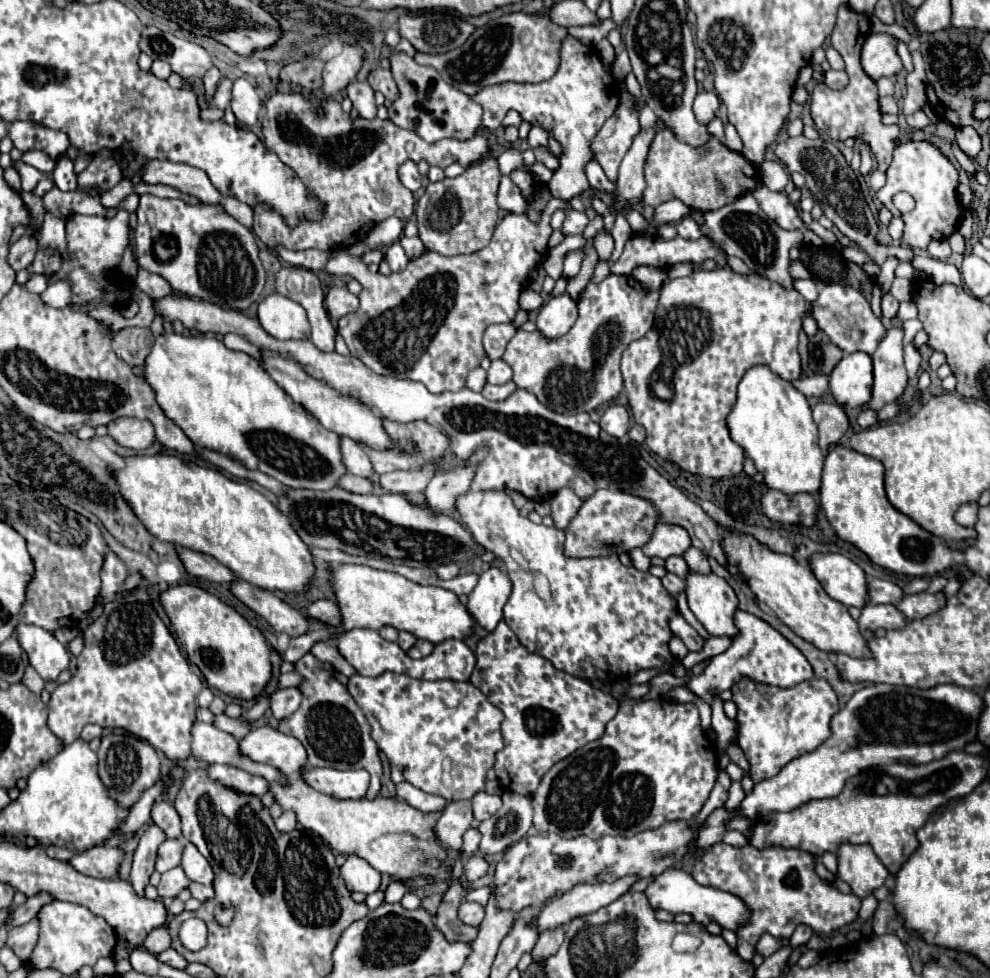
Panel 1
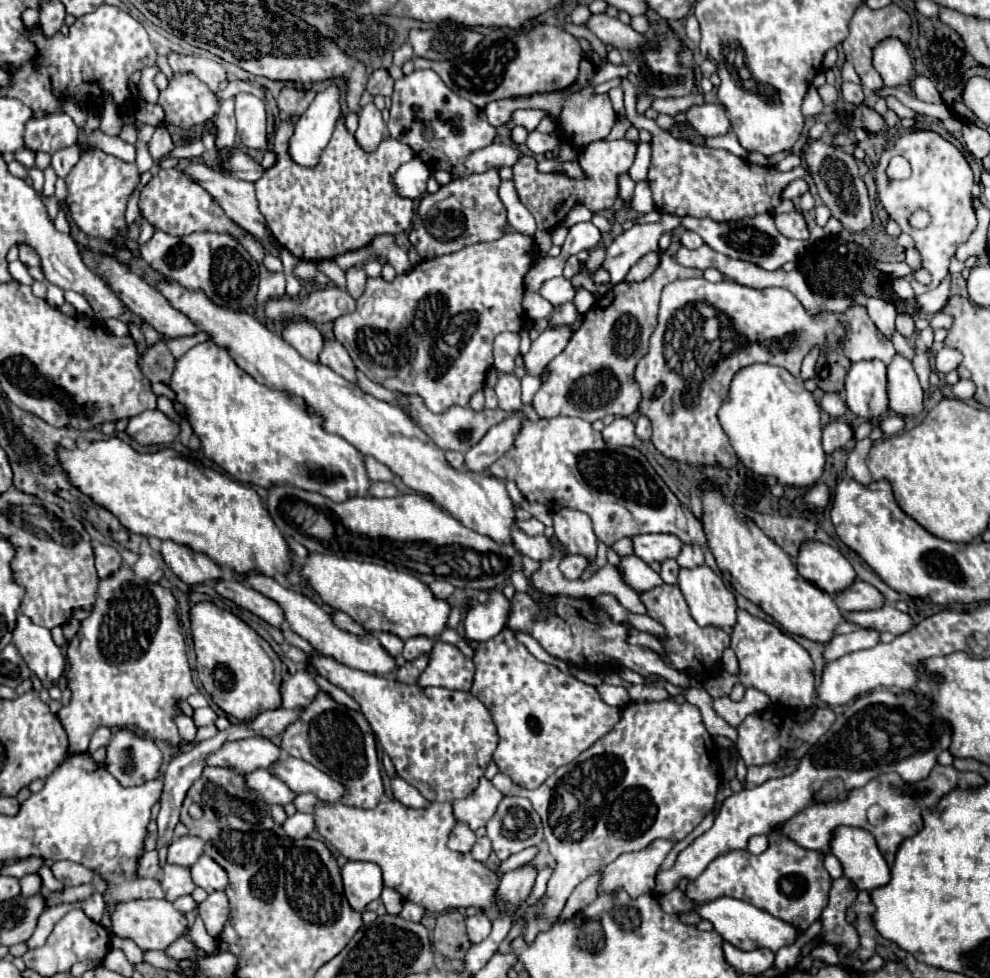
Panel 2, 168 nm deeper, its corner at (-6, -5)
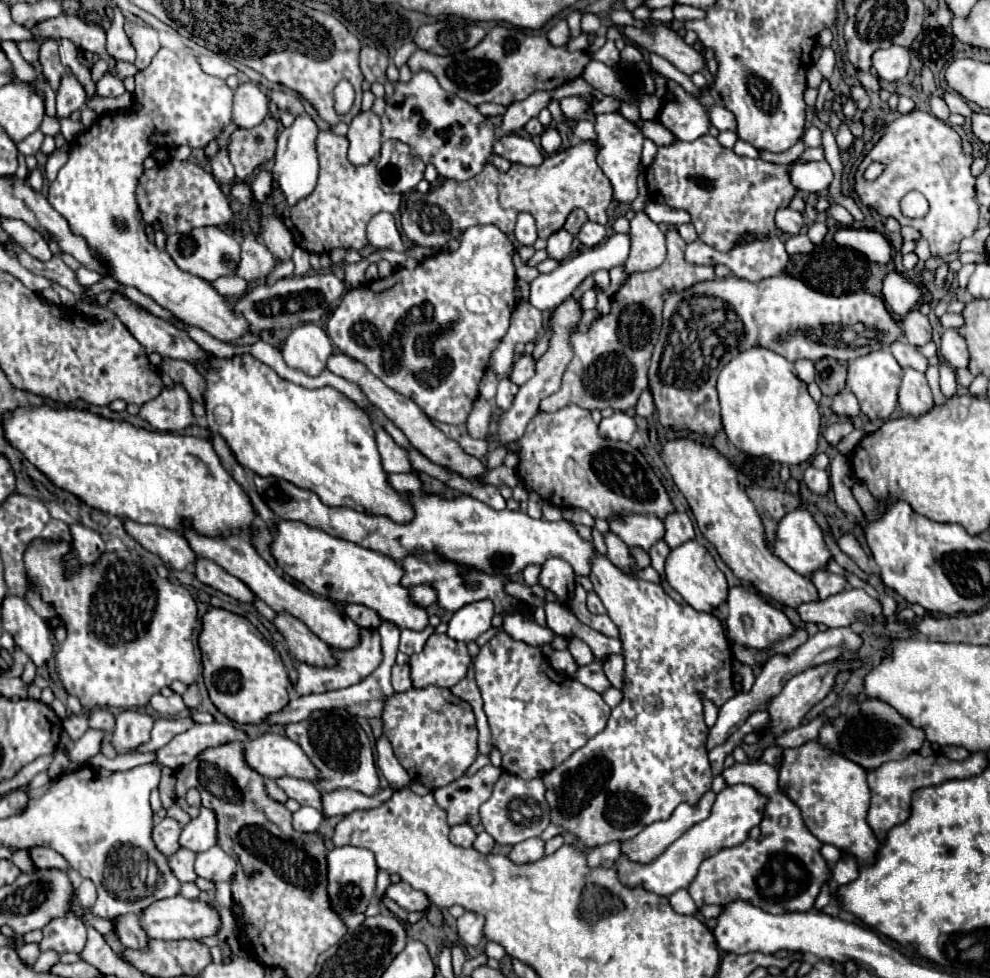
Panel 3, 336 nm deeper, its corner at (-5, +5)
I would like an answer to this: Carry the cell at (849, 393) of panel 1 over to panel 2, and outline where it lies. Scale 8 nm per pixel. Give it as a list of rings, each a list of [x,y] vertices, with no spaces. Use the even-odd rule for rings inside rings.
[[[878,360],[854,362],[846,376],[844,398],[856,416],[864,420],[882,418],[888,412],[886,366]]]

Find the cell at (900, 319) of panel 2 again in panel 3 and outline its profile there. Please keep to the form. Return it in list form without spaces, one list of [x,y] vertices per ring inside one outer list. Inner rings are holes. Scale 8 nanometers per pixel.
[[[911,310],[901,320],[901,328],[903,328],[903,334],[907,336],[909,344],[913,344],[913,346],[923,346],[931,340],[931,324],[919,310]]]

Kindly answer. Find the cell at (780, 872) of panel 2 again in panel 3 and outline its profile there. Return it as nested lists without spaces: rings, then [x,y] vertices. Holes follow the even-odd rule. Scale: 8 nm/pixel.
[[[763,762],[735,764],[733,768],[723,770],[723,778],[727,784],[749,784],[769,798],[765,816],[759,824],[761,840],[747,838],[743,844],[721,848],[717,854],[703,860],[695,880],[689,886],[691,898],[697,906],[727,904],[741,898],[771,914],[783,914],[783,908],[789,912],[811,910],[821,886],[831,878],[831,870],[821,856],[823,844],[805,828],[801,812],[793,800],[779,790],[777,770]],[[781,816],[789,818],[787,826],[779,824]]]

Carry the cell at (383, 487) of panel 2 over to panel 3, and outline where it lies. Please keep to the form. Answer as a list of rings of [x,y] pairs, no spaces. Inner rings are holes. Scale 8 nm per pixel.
[[[407,472],[407,474],[389,474],[387,480],[389,480],[389,486],[393,490],[401,492],[401,494],[405,494],[405,492],[421,492],[421,480],[411,472]]]

